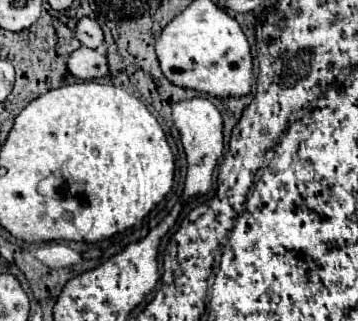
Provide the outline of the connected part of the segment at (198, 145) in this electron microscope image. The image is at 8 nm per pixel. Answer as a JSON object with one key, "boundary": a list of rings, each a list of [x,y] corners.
{"boundary":[[[194,97],[182,103],[174,103],[172,119],[174,119],[176,129],[180,131],[180,141],[184,145],[184,153],[188,161],[188,173],[186,173],[186,185],[184,185],[182,199],[188,199],[192,195],[204,195],[212,187],[212,171],[224,149],[220,111],[206,97]]]}

